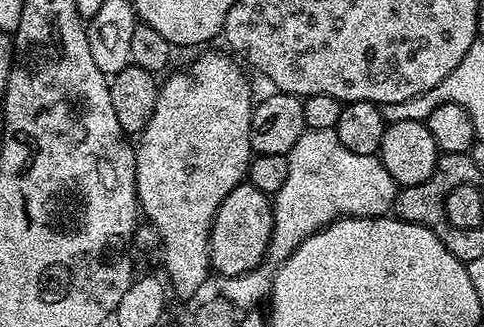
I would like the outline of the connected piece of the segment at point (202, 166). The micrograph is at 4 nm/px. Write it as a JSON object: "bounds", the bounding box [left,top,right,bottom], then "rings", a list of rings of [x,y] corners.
{"bounds":[135,52,255,296],"rings":[[[209,52],[191,61],[189,68],[182,72],[170,71],[164,77],[165,85],[164,82],[160,85],[154,113],[135,144],[137,202],[144,219],[146,216],[153,223],[161,239],[161,260],[165,263],[164,275],[172,295],[174,292],[177,296],[193,296],[211,276],[209,235],[215,210],[219,210],[219,202],[223,202],[223,198],[227,198],[227,194],[248,177],[249,162],[255,155],[249,137],[255,95],[249,89],[246,69],[232,55],[229,56]]]}

